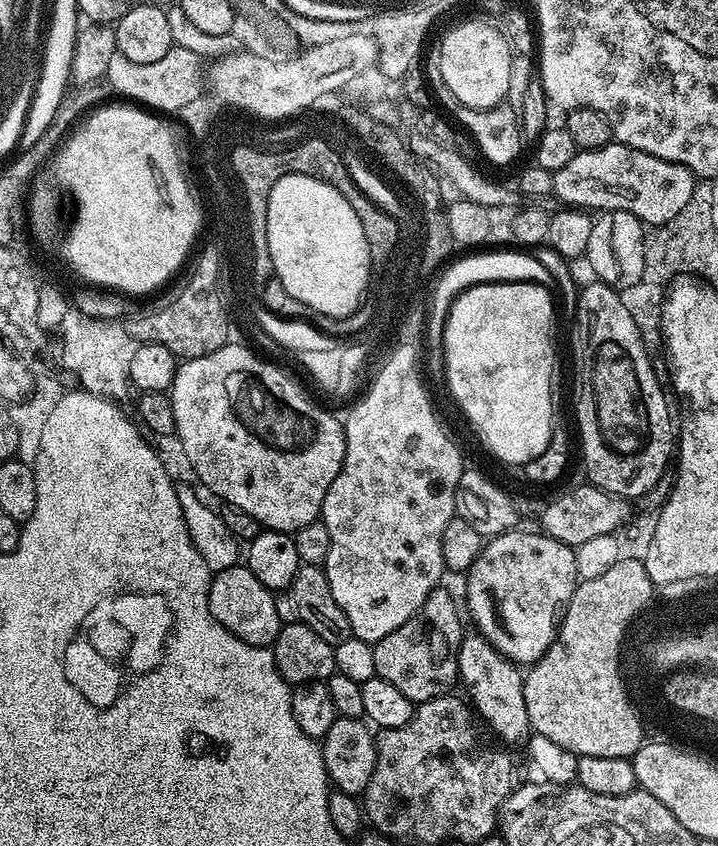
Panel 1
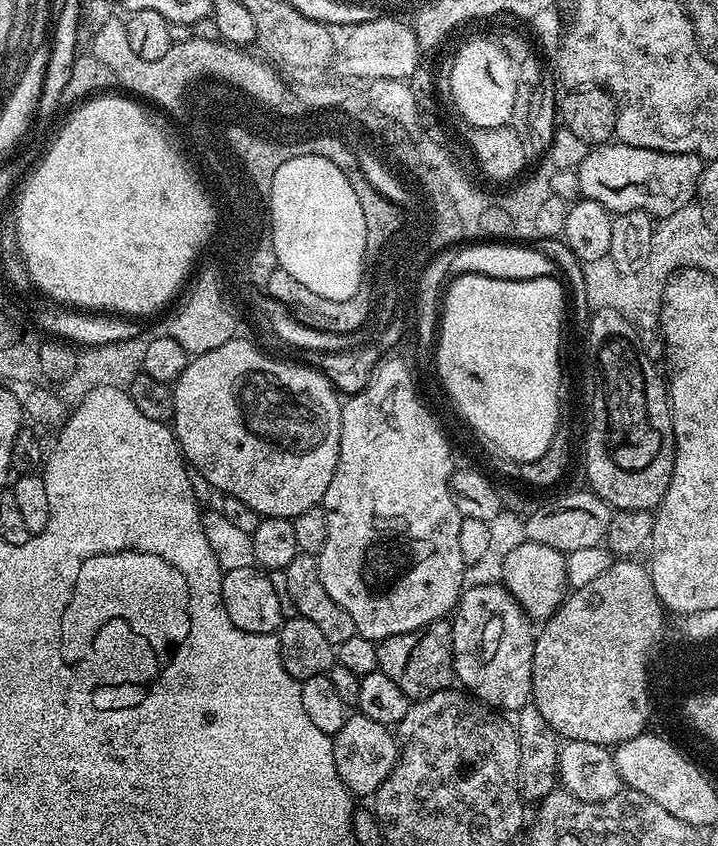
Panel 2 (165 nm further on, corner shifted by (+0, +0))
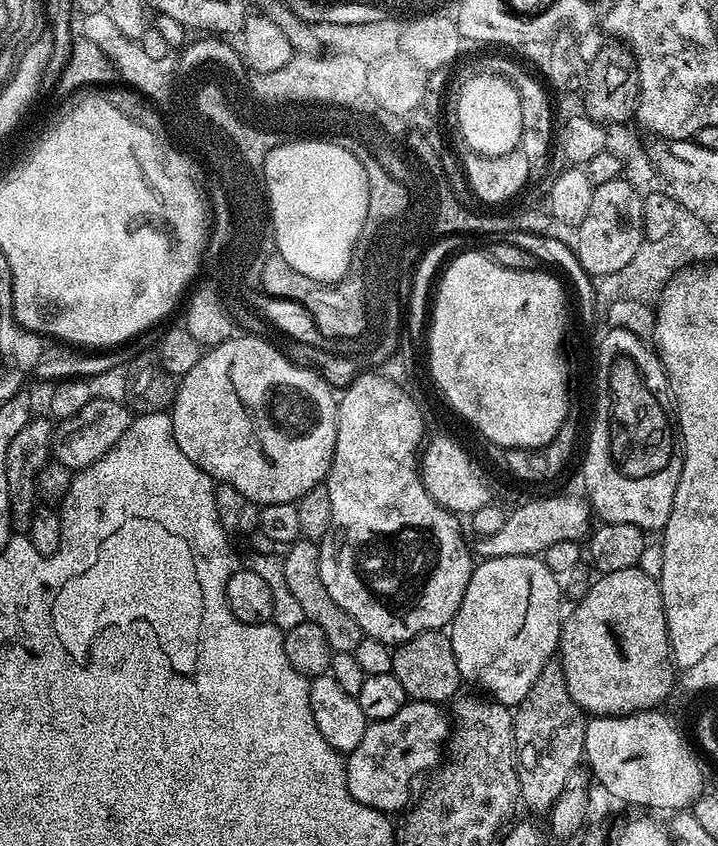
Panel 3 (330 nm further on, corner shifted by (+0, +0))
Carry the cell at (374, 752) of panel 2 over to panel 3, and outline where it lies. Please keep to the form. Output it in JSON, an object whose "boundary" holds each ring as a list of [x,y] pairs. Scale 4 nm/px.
{"boundary":[[[409,700],[394,718],[371,721],[366,734],[362,734],[362,742],[346,756],[346,782],[350,794],[379,812],[403,813],[410,804],[408,787],[412,779],[441,763],[442,749],[449,739],[449,713],[441,705],[425,700]]]}

